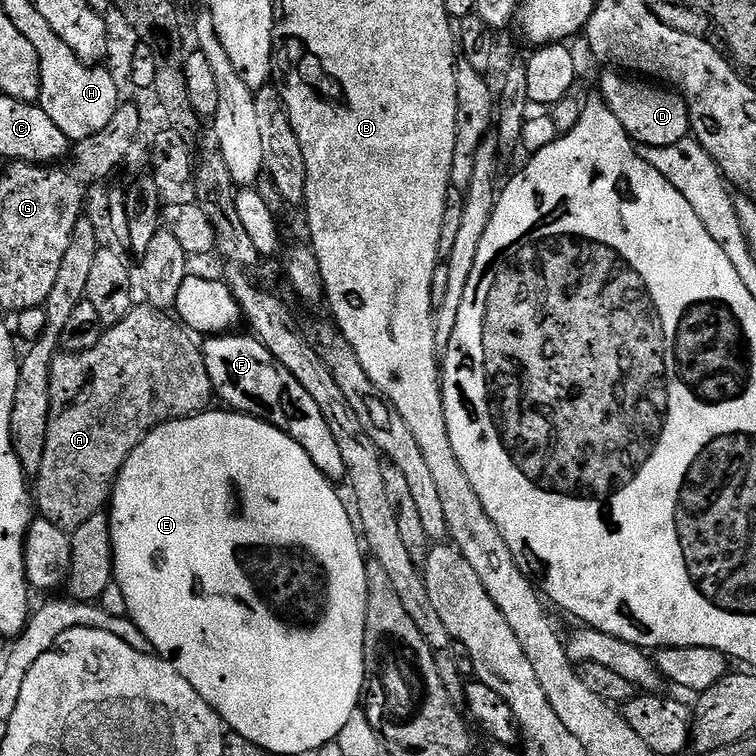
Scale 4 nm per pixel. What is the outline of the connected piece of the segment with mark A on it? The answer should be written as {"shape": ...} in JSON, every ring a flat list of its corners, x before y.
{"shape":[[133,306,122,322,104,331,98,346,90,346,85,352,57,354,50,370,52,405,46,430,46,454,42,454,40,473,34,478,34,504,43,520,54,522,54,526,69,534,76,532,82,522,105,511,126,458,130,458,147,432,171,420,184,420,209,411,208,403,214,400,212,383,206,374,201,345,192,339,193,333,167,311]]}

